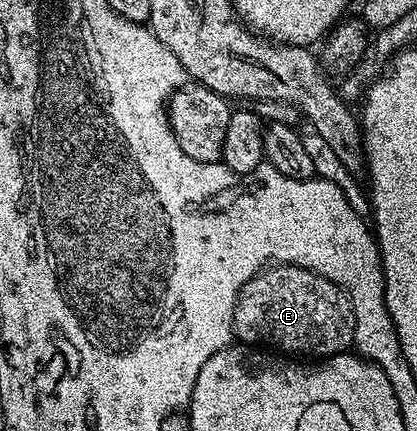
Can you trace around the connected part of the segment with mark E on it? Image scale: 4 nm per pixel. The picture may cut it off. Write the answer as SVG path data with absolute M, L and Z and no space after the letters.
M270 264L239 292L233 333L241 344L260 344L285 356L320 360L346 353L357 338L357 325L353 301L340 286L307 268Z

